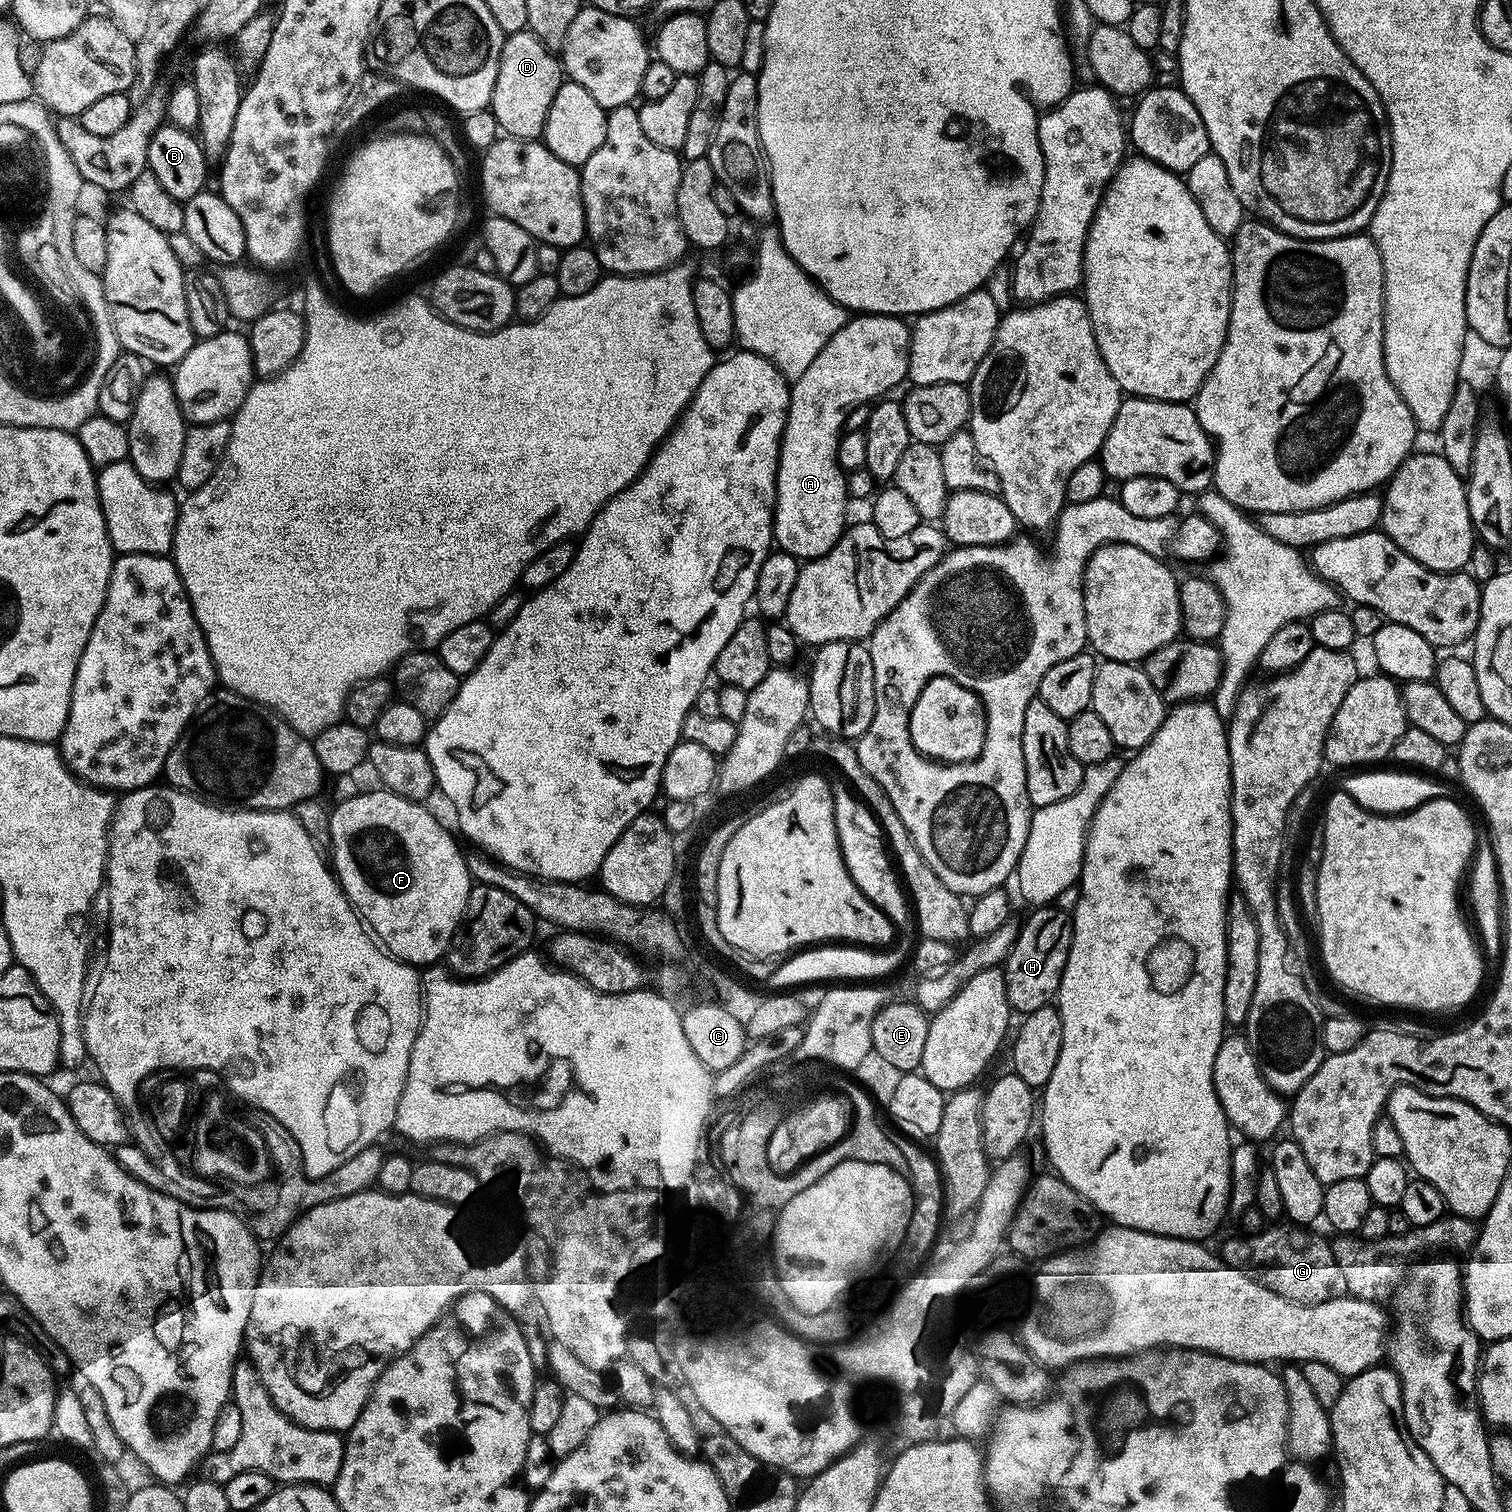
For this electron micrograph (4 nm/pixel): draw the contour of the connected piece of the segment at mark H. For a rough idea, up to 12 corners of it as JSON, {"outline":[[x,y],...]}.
{"outline":[[1040,906],[1004,961],[1009,1009],[1047,1008],[1072,945],[1071,915]]}

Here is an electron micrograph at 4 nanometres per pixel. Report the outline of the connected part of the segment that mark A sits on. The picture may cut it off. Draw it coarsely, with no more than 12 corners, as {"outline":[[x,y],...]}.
{"outline":[[856,314],[791,381],[772,535],[801,562],[844,535],[836,458],[905,383],[912,329]]}

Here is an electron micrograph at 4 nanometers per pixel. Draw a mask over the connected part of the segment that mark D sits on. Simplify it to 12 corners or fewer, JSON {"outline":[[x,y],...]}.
{"outline":[[533,32],[507,33],[490,105],[501,133],[540,140],[565,80]]}

